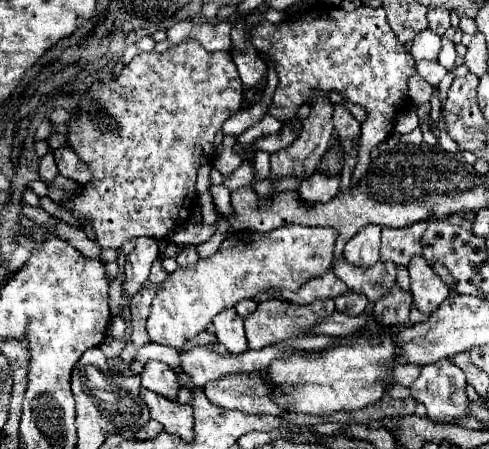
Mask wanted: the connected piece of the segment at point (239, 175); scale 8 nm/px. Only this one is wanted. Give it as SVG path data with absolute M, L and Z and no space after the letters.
M244 160L244 162L242 162L242 164L232 172L232 176L224 178L224 186L228 186L230 190L242 188L242 186L252 186L254 174L256 174L254 164L252 164L252 162L248 162L248 160Z

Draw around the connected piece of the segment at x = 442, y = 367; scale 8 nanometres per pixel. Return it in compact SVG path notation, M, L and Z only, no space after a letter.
M448 358L438 360L434 364L422 366L418 380L410 386L416 402L422 402L428 408L428 418L434 424L458 424L460 418L468 416L468 396L466 396L466 376L454 366Z

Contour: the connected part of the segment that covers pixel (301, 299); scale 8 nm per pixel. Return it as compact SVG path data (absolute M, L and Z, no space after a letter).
M326 272L324 276L318 276L312 282L304 284L298 292L288 292L288 290L272 290L272 292L280 294L288 302L304 306L304 304L312 304L314 300L324 300L324 298L334 300L334 298L346 294L348 286L340 278L336 278L334 272Z

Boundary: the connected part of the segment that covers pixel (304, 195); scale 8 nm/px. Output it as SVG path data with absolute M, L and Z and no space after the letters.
M316 172L316 176L312 176L312 180L304 180L304 184L300 184L298 200L304 206L326 204L336 196L338 186L340 186L340 176L330 178L322 172Z

